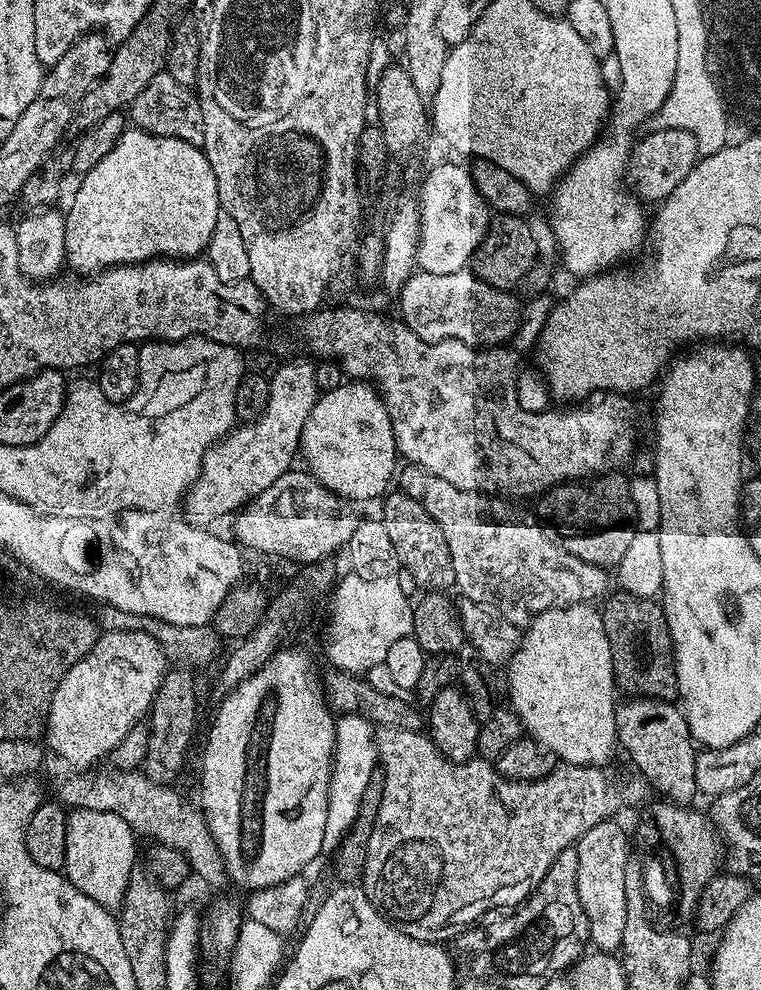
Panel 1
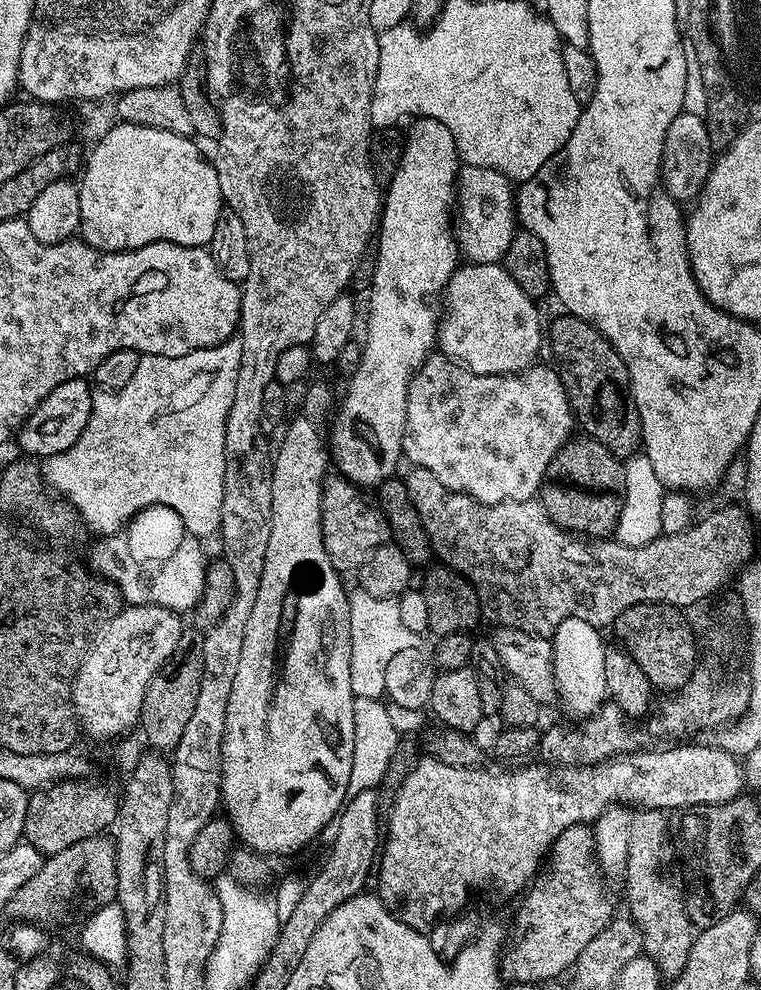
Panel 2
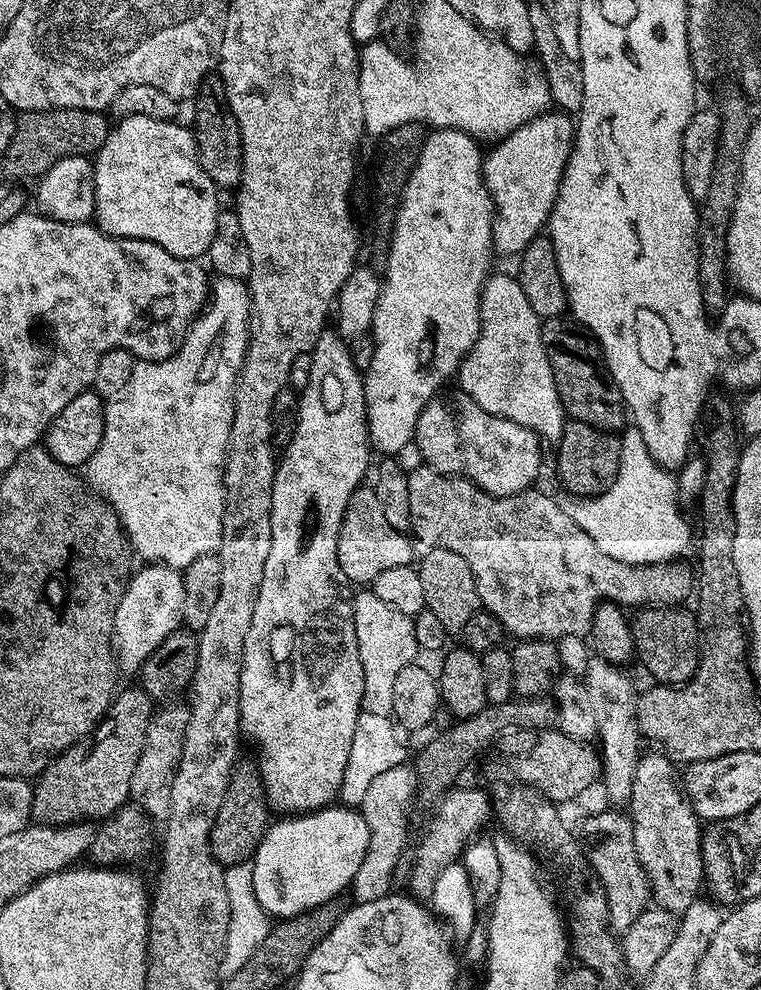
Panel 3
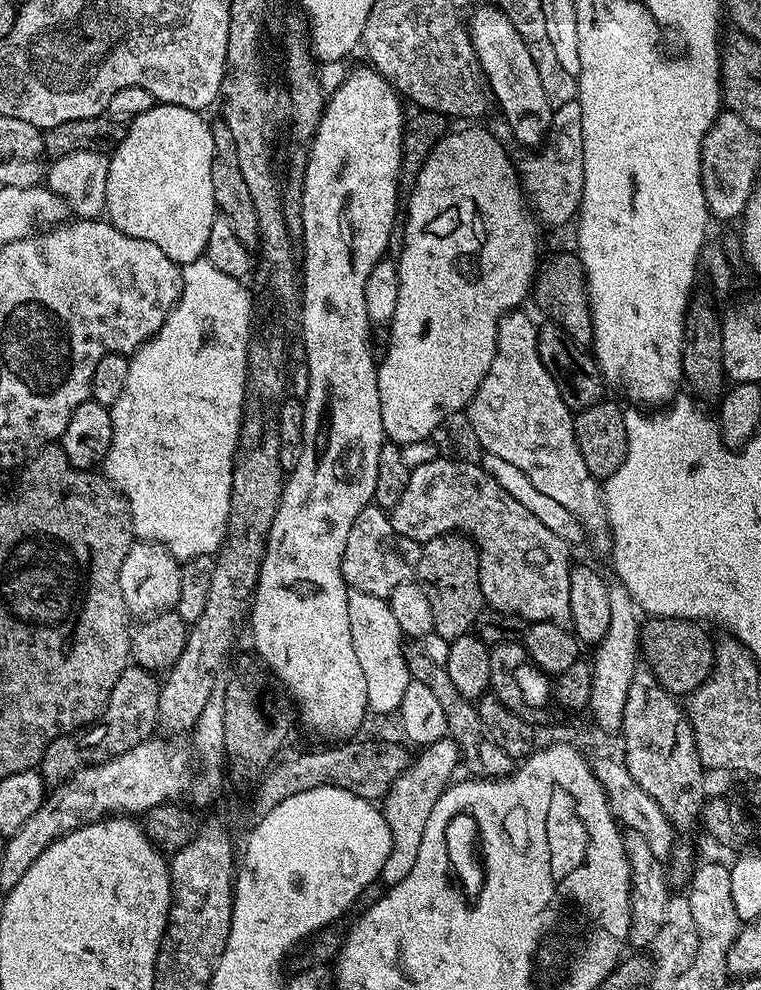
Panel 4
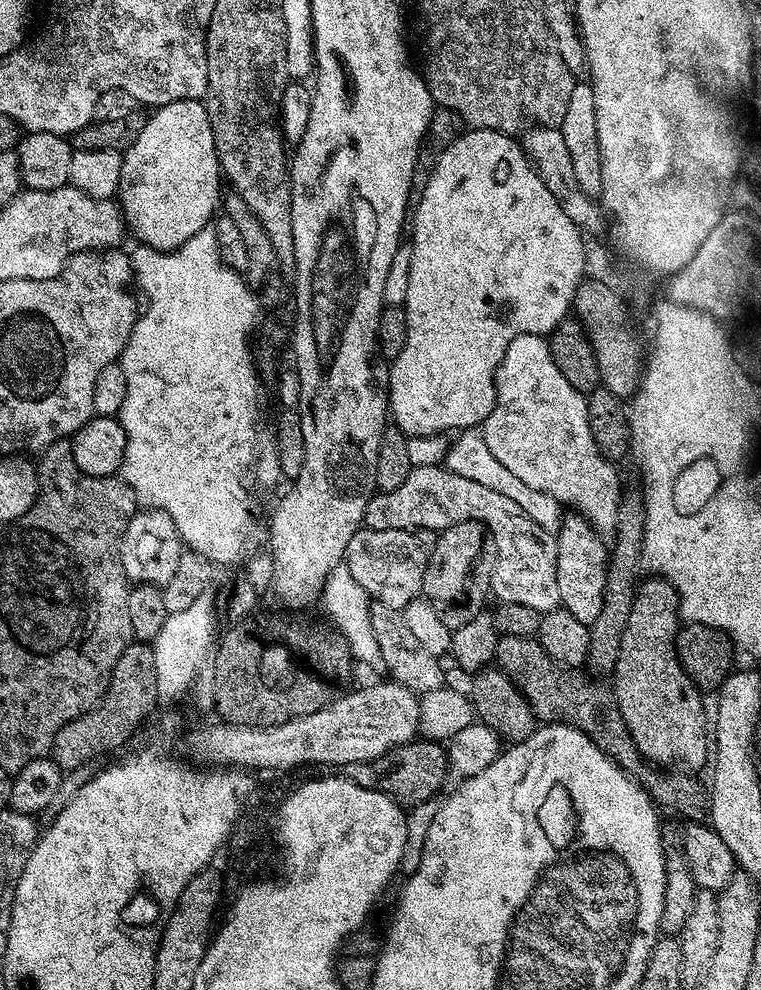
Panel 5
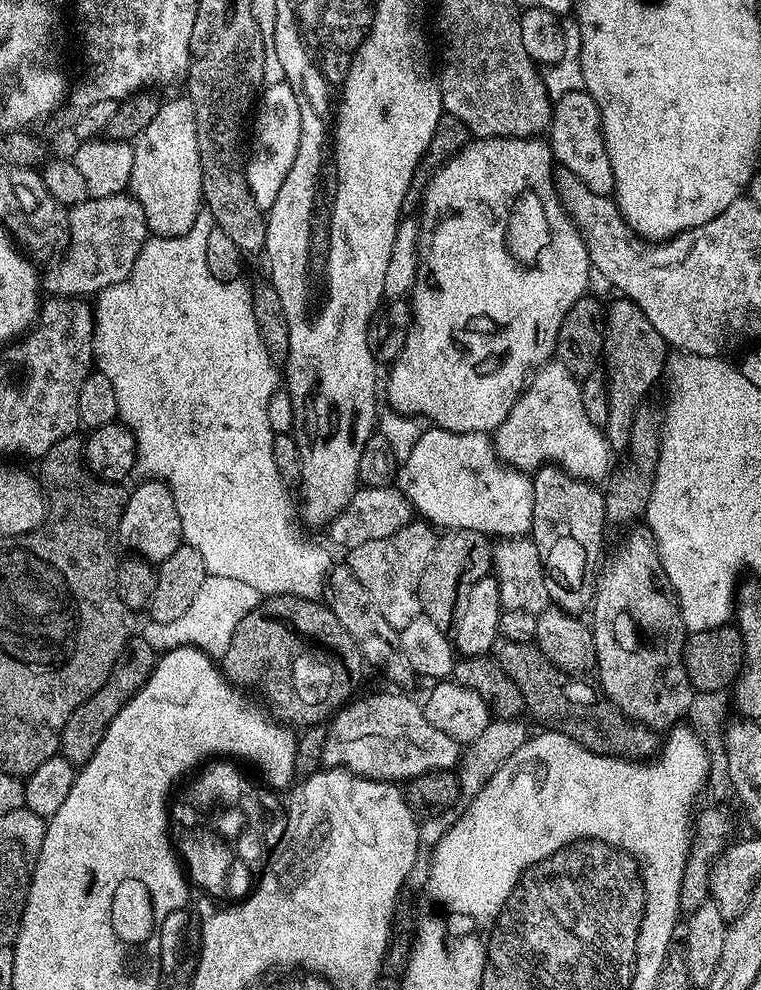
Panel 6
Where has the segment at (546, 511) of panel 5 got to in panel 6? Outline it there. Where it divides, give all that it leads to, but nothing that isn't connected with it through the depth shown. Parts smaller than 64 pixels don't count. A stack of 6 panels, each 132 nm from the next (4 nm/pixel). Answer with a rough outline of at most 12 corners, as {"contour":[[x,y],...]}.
{"contour":[[429,427],[398,468],[421,517],[531,533],[532,481],[483,432]]}

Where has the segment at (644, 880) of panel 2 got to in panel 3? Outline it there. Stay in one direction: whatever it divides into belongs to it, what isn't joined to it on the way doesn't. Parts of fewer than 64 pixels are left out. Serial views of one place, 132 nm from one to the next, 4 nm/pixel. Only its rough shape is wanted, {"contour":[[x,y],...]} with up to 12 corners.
{"contour":[[659,750],[636,764],[634,850],[655,907],[705,883],[702,821]]}

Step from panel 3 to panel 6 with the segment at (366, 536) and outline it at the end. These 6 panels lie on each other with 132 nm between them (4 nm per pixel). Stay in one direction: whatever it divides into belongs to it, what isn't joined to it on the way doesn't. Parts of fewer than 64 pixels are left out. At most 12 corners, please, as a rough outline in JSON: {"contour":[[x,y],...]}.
{"contour":[[405,523],[347,553],[390,626],[422,614],[437,533]]}

